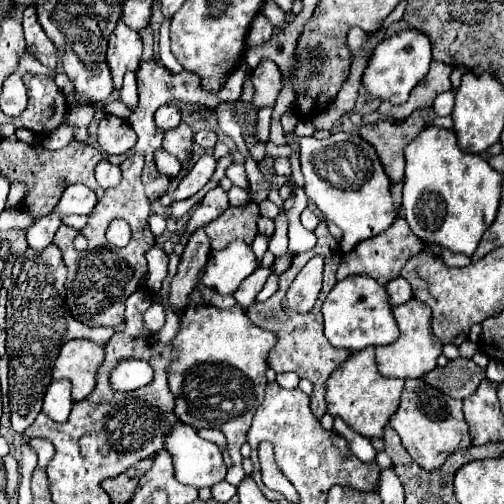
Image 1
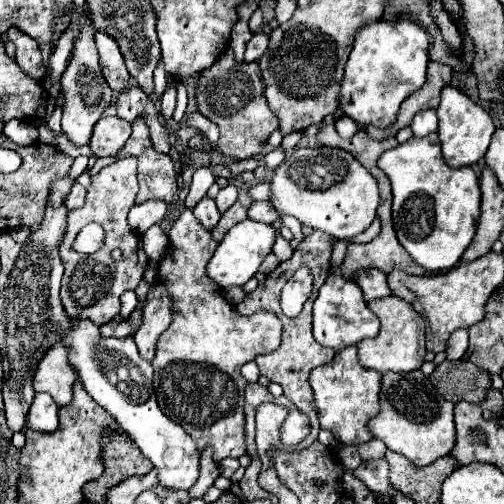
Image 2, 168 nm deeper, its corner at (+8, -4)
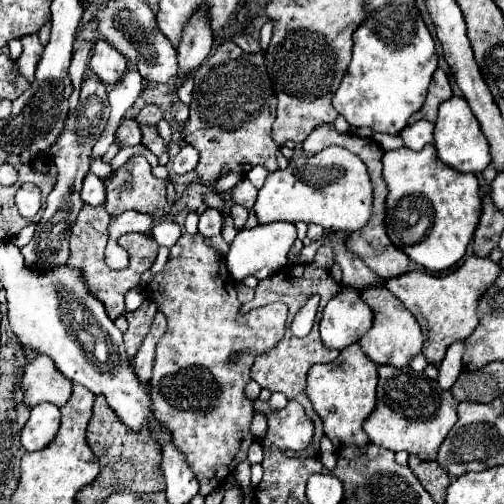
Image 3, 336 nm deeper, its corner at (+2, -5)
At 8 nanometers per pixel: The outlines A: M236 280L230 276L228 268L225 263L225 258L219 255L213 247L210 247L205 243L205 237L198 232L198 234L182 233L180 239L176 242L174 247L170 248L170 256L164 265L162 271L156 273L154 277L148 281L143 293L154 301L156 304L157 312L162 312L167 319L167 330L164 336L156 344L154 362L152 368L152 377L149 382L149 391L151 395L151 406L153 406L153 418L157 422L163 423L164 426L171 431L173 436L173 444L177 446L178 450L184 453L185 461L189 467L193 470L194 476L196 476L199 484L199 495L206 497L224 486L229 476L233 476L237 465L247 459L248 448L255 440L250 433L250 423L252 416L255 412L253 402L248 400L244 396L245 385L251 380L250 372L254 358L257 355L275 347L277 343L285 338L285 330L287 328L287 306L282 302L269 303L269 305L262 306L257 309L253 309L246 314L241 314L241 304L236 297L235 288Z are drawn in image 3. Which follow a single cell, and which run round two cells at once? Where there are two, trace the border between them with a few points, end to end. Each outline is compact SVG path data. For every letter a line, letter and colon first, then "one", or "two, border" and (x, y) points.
A: one

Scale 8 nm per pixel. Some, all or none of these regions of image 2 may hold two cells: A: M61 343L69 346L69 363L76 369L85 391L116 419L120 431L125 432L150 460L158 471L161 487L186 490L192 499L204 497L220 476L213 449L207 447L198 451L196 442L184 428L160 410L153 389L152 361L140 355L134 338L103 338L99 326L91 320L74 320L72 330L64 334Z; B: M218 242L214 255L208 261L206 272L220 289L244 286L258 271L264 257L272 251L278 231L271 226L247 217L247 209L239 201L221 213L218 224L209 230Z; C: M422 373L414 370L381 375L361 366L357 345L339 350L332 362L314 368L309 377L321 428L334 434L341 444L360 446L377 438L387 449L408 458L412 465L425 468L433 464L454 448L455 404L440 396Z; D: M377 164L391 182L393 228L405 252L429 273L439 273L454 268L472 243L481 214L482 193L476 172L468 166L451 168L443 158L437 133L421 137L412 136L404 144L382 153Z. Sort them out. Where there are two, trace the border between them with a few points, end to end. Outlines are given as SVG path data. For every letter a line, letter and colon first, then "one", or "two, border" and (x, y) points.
A: two, border (201, 451), (198, 477), (195, 483), (186, 490)
B: two, border (247, 217), (236, 223), (219, 243)
C: two, border (382, 375), (378, 398), (379, 411), (367, 423), (368, 430), (375, 437)
D: one

